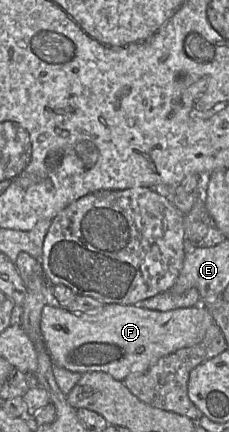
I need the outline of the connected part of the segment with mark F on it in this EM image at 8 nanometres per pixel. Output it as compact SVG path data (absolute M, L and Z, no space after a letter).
M50 301L42 309L40 329L53 366L80 374L104 372L123 381L130 374L147 371L164 356L200 343L213 323L213 316L202 304L169 311L150 310L136 305L109 304L96 311L70 312L55 301Z

